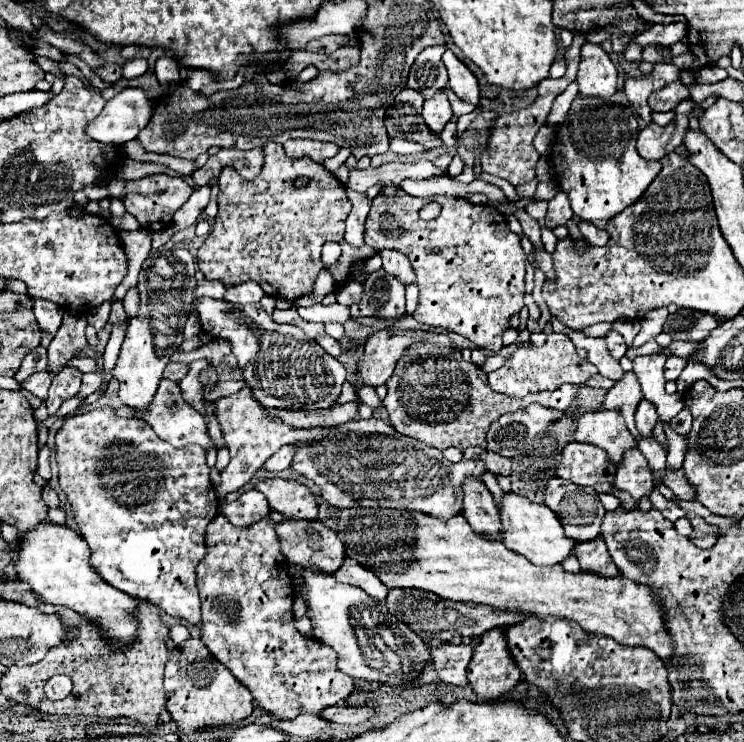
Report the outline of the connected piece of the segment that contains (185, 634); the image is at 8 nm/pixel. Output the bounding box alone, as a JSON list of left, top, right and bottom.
[170,624,190,644]

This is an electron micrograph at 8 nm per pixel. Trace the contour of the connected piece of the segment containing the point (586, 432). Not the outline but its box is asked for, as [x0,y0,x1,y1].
[574,410,636,466]

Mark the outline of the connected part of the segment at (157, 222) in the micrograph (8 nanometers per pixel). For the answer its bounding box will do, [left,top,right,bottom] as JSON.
[122,174,194,232]

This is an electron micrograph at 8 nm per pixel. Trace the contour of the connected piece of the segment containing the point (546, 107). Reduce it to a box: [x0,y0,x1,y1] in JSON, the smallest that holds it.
[482,32,586,186]

